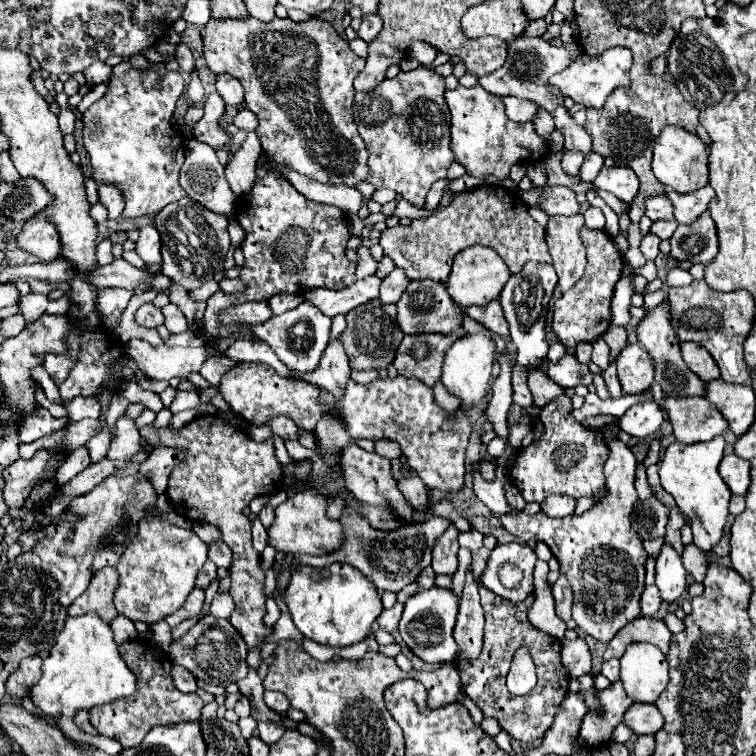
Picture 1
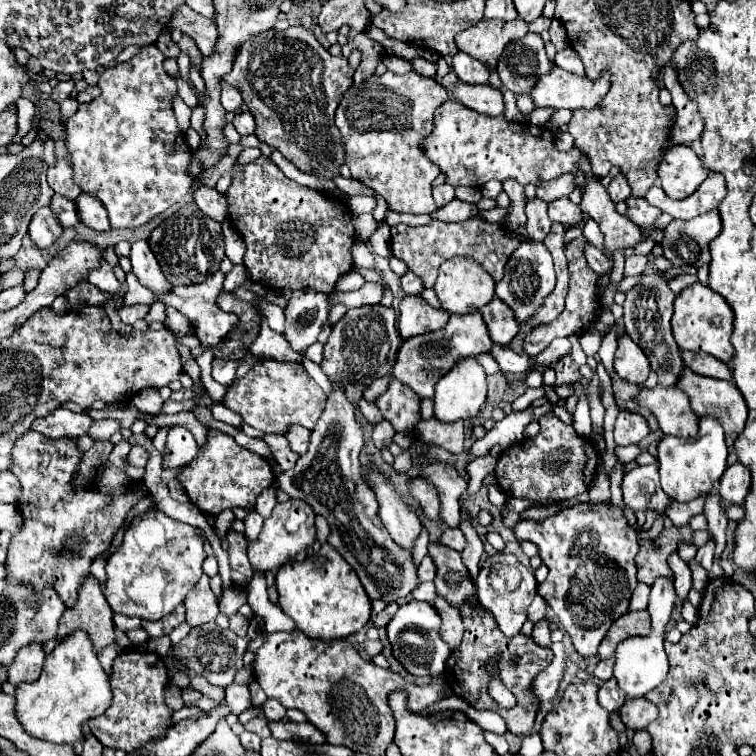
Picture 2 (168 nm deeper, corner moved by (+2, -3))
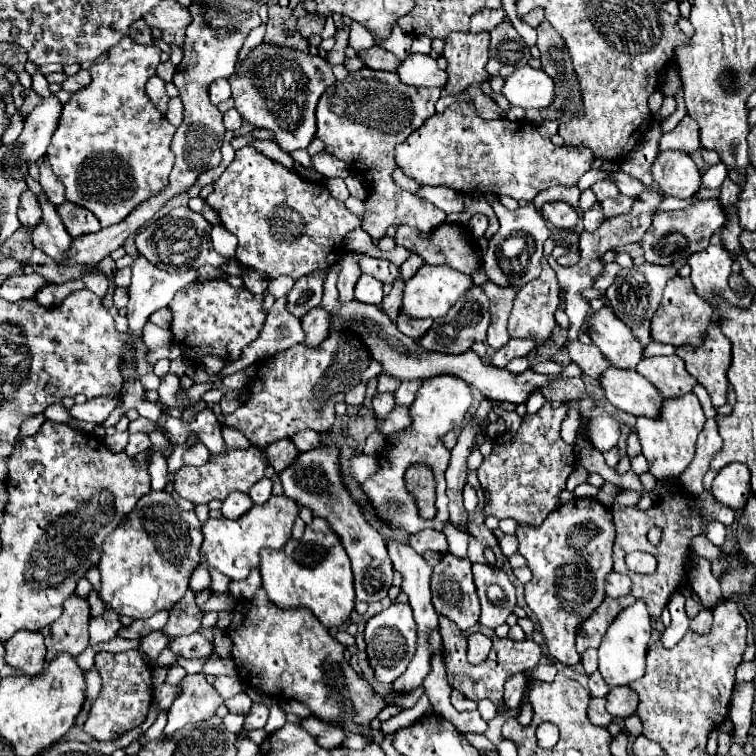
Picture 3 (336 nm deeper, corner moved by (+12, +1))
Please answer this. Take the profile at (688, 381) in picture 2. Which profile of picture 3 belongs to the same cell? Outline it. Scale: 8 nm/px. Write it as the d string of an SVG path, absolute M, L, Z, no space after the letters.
M678 355L670 357L652 357L638 363L636 371L644 375L666 399L676 399L680 395L692 393L692 389L698 385L696 379L688 375L688 371L682 365L682 359Z

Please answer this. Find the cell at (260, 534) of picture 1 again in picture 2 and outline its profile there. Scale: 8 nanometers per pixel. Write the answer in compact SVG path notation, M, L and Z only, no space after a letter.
M252 509L252 511L246 515L246 519L244 519L246 537L248 537L248 539L256 539L258 533L260 533L260 529L262 529L262 523L264 523L264 519L258 515L256 509Z

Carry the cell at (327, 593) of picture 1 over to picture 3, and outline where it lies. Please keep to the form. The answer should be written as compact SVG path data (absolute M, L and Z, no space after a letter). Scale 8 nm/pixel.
M314 517L314 521L306 525L300 541L290 539L278 551L260 551L260 559L262 587L274 605L282 609L306 607L324 627L340 627L348 621L354 611L354 577L350 571L350 559L324 519Z

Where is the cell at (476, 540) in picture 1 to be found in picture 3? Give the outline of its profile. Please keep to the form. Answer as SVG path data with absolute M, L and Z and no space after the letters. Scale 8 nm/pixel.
M420 531L420 533L412 535L410 545L418 553L424 553L428 549L430 551L440 551L440 553L448 551L448 541L446 541L446 537L444 537L442 531Z

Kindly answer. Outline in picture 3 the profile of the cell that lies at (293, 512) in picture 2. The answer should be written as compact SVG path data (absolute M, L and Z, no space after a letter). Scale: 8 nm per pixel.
M272 495L264 505L256 505L252 507L242 519L208 519L202 525L202 533L204 533L204 543L202 543L202 553L208 559L208 565L218 569L220 573L228 575L230 579L244 579L248 577L250 569L260 565L260 551L270 547L270 549L280 549L284 547L284 543L290 539L292 535L292 527L294 521L300 513L300 507L280 495Z

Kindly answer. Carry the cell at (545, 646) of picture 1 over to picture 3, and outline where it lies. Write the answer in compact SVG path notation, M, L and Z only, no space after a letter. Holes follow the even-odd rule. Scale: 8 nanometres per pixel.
M440 617L440 633L444 639L444 661L446 661L446 673L448 673L448 683L452 689L460 691L466 699L472 701L480 701L480 699L490 699L498 713L506 711L506 703L502 699L504 693L504 681L516 673L516 671L530 671L532 667L536 667L540 663L542 657L542 647L536 645L532 639L524 639L524 641L512 641L512 639L500 639L496 637L494 631L488 631L488 627L484 625L474 625L468 631L460 631L456 627L456 623L452 623L448 617ZM472 633L484 633L486 637L492 639L492 651L488 661L480 663L480 665L470 665L466 661L466 645L468 645L468 637Z

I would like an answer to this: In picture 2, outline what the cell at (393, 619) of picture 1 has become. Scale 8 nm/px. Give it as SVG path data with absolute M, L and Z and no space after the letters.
M390 603L390 605L386 605L386 609L384 609L382 613L378 613L378 615L376 615L376 619L374 619L374 625L376 625L376 627L386 627L386 625L388 625L388 621L394 617L396 609L399 609L399 606L396 605L396 603Z

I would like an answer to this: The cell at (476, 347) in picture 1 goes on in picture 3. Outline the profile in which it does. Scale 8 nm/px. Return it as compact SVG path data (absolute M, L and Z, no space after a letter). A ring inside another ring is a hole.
M440 375L436 379L426 379L422 387L416 393L414 403L410 405L412 415L412 427L400 435L400 439L394 445L386 445L378 457L382 461L380 471L362 483L362 489L368 493L378 517L382 517L390 527L400 527L408 533L418 533L422 529L438 529L442 531L444 521L448 521L448 497L446 497L446 481L444 471L448 467L450 451L438 441L442 435L446 435L450 429L462 425L466 419L468 407L472 405L472 393L468 383L456 379L454 375ZM410 465L426 465L430 467L434 481L436 481L436 517L434 519L420 519L418 509L414 505L412 495L404 487L404 473Z

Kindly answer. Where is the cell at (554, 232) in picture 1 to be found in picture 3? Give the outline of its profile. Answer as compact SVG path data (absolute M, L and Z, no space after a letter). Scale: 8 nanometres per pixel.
M542 257L542 275L538 279L534 279L532 283L524 285L518 291L516 299L514 299L514 307L512 307L510 321L508 321L508 333L512 337L532 337L532 339L536 339L540 343L548 343L550 341L550 335L552 335L552 329L556 327L554 311L560 305L558 295L560 295L560 285L558 285L556 273L548 265L546 257Z

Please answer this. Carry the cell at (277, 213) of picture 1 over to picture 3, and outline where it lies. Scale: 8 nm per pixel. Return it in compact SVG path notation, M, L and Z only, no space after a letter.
M254 147L236 151L234 161L214 183L214 193L206 197L206 203L218 211L222 225L238 237L236 259L244 267L264 273L268 279L276 279L278 275L300 279L308 273L336 265L344 253L344 237L352 229L360 227L360 219L352 215L342 201L336 201L324 185L304 181L296 171L290 171L280 163L264 157Z

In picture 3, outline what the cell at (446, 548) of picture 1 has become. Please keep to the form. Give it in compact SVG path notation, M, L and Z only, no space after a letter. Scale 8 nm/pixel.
M444 553L440 563L432 571L432 583L430 583L432 585L432 605L436 607L440 615L446 615L448 619L452 619L462 631L476 625L480 617L480 603L478 603L476 587L472 583L470 567L472 567L470 559L460 559L460 557Z

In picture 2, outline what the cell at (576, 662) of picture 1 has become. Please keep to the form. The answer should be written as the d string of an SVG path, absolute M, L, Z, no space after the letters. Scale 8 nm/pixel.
M554 643L552 651L554 651L554 661L544 671L540 671L534 677L534 681L530 683L530 691L540 701L554 701L556 699L556 695L558 695L558 683L562 679L564 669L566 669L564 645L562 643Z

